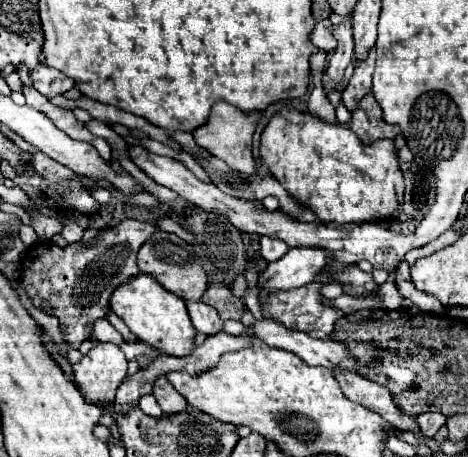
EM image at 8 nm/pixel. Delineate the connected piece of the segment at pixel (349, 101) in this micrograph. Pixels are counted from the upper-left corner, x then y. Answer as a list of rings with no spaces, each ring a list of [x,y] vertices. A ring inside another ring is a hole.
[[[370,50],[368,58],[358,62],[354,60],[354,76],[350,78],[348,88],[342,92],[342,102],[344,106],[352,112],[358,102],[370,94],[372,90],[372,74],[374,74],[374,62],[376,62],[376,50]]]

